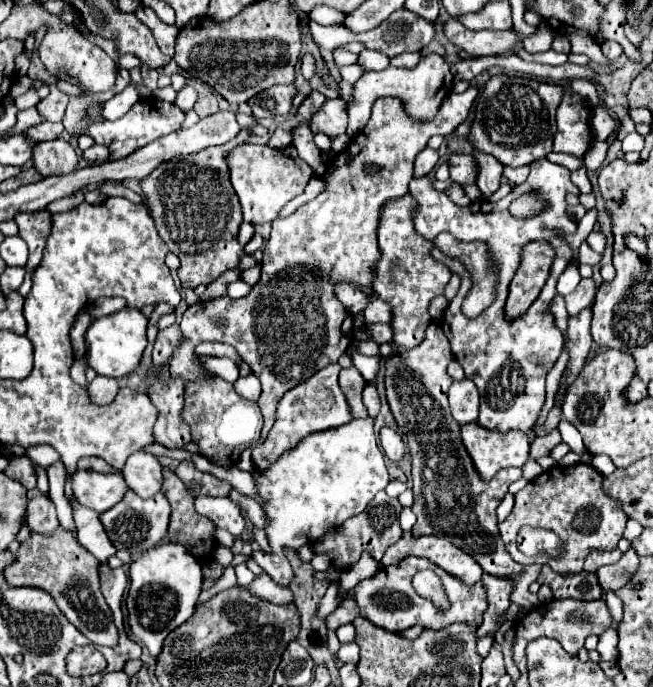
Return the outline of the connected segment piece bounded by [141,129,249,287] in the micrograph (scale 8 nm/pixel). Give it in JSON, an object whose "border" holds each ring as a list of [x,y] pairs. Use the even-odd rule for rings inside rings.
{"border":[[[241,129],[238,135],[226,144],[208,147],[187,156],[191,164],[187,171],[174,171],[174,162],[163,163],[141,181],[147,195],[147,207],[155,219],[159,237],[165,241],[171,253],[181,261],[179,277],[183,287],[209,285],[223,271],[237,267],[243,257],[243,247],[237,241],[241,225],[241,205],[229,183],[229,167],[226,155],[239,143],[245,143],[249,131]]]}

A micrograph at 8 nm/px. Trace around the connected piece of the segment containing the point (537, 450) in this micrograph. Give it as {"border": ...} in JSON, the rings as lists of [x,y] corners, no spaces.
{"border":[[[559,429],[551,431],[549,435],[535,437],[535,439],[531,441],[531,459],[545,457],[557,443],[561,443],[561,433],[559,433]]]}

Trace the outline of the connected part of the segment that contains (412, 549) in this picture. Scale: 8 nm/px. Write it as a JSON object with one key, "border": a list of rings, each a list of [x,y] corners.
{"border":[[[403,533],[403,537],[385,551],[383,565],[385,567],[395,565],[401,559],[412,555],[425,557],[425,559],[437,563],[441,569],[453,573],[455,577],[463,579],[469,585],[481,581],[481,575],[483,575],[481,565],[475,559],[471,559],[471,555],[463,553],[453,543],[447,543],[445,539],[439,539],[435,535],[425,535],[419,539],[413,539],[411,533]]]}

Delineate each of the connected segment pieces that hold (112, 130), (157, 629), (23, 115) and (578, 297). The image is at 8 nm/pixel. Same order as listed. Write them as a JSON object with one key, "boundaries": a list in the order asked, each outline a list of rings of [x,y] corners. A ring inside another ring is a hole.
{"boundaries":[[[[139,101],[135,103],[121,119],[111,121],[111,123],[95,123],[87,129],[87,135],[91,135],[95,139],[95,143],[101,143],[109,149],[109,161],[115,159],[125,159],[127,155],[131,155],[133,151],[137,151],[139,147],[169,135],[171,131],[177,131],[183,123],[183,111],[179,107],[175,107],[173,103],[163,103],[163,101]]],[[[161,543],[149,549],[129,567],[131,589],[127,595],[131,637],[143,643],[153,657],[161,653],[163,639],[181,623],[185,623],[197,605],[201,593],[201,563],[179,543]]],[[[31,107],[31,109],[19,111],[19,113],[17,113],[17,125],[15,125],[15,129],[13,129],[11,133],[13,133],[13,135],[17,135],[17,133],[27,131],[29,127],[39,125],[39,123],[43,123],[43,121],[45,121],[45,117],[43,117],[43,115],[39,115],[37,107]]],[[[581,279],[581,283],[577,285],[577,289],[565,297],[565,303],[567,303],[567,311],[569,315],[577,315],[581,309],[589,307],[593,297],[595,297],[595,281],[593,279]]]]}

